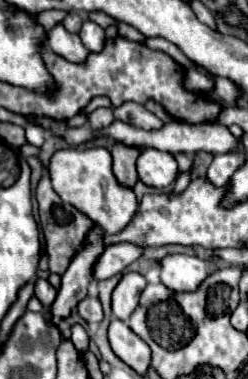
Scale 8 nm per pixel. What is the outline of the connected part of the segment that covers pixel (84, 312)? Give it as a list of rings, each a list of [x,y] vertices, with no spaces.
[[[85,296],[77,304],[77,310],[79,310],[79,316],[85,322],[101,322],[103,320],[103,310],[101,310],[101,304],[99,304],[97,296]]]

